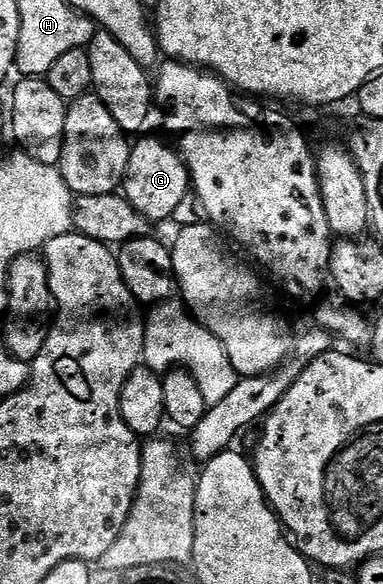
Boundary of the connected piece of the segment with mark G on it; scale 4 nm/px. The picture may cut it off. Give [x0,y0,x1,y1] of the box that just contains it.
[122,140,190,221]

